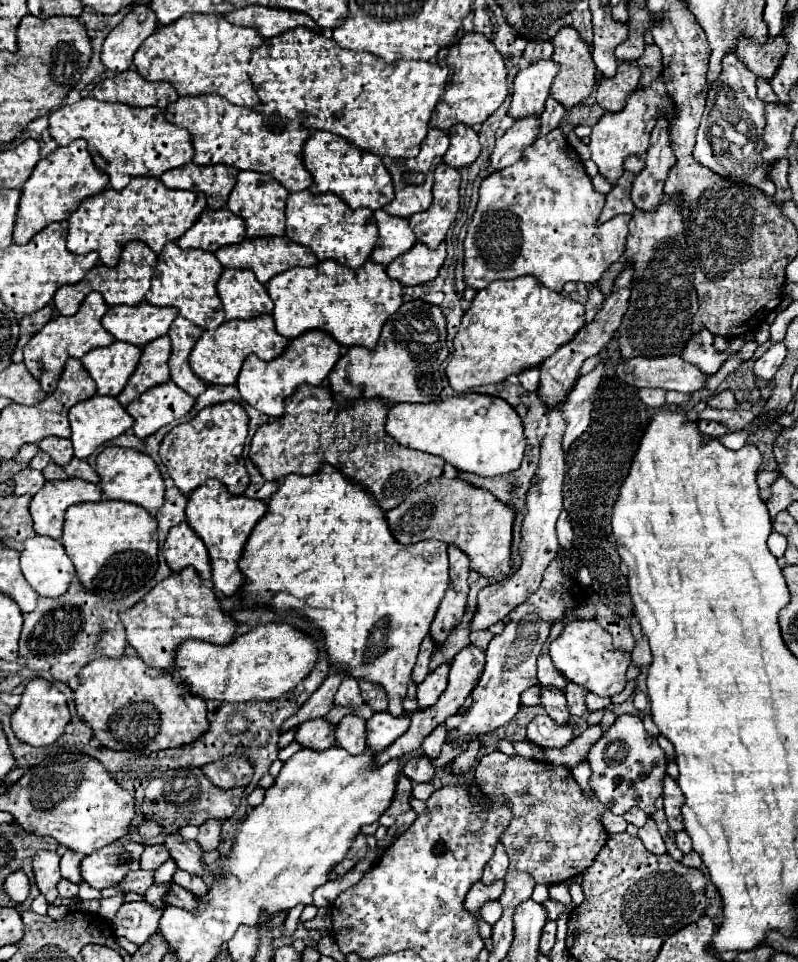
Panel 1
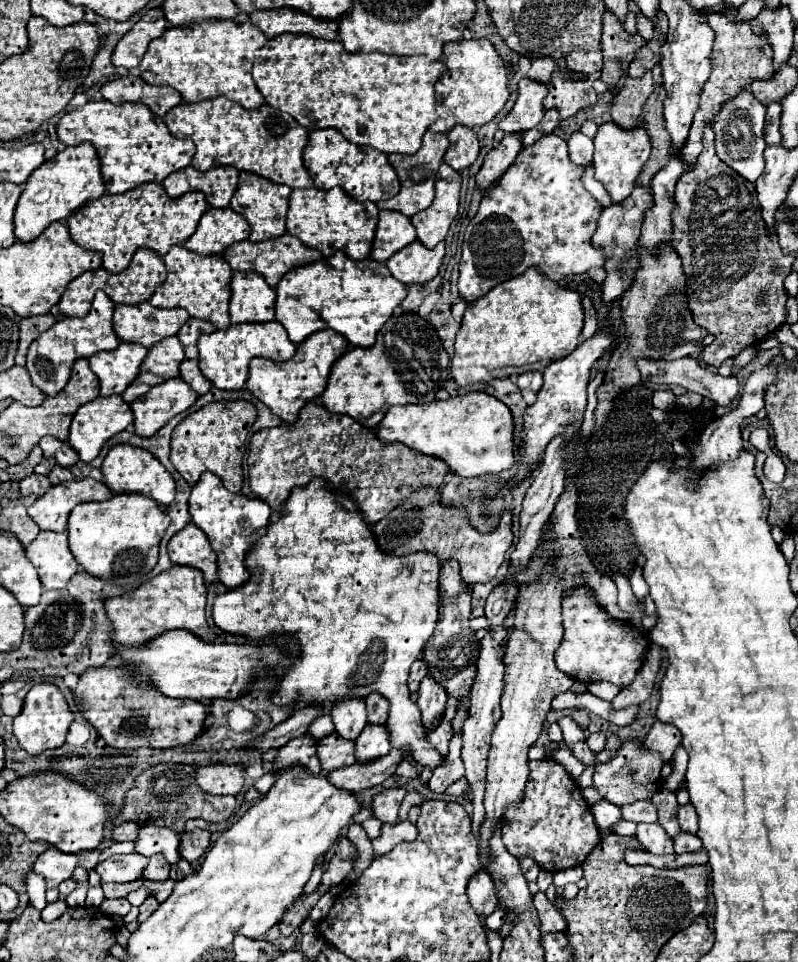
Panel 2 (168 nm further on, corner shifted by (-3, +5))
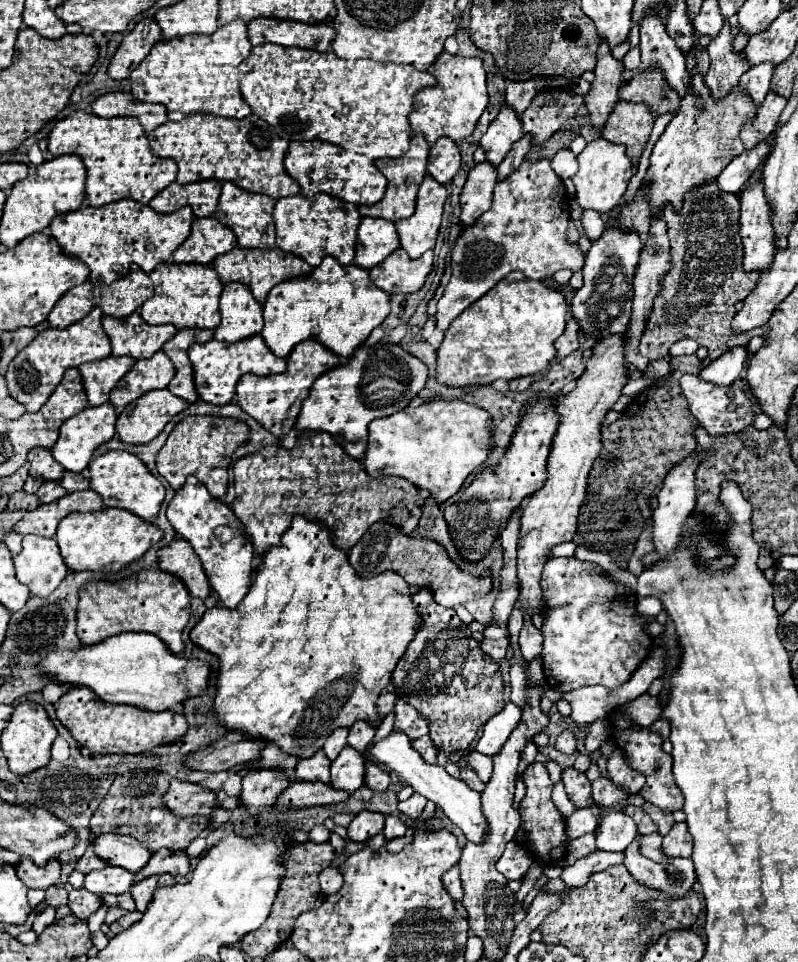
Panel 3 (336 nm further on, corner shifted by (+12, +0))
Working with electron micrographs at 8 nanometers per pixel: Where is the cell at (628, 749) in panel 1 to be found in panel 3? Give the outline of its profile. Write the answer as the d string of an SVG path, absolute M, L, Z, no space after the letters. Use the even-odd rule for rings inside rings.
M598 778L592 782L592 796L598 806L614 806L626 800L626 792L620 790L612 780L608 778Z

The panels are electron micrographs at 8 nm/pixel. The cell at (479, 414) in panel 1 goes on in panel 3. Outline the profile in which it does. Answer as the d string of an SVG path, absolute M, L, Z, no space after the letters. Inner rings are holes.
M434 400L418 408L408 406L370 422L364 470L372 478L406 478L420 490L428 490L430 498L442 504L452 498L468 474L486 460L492 440L490 430L490 414L462 400Z

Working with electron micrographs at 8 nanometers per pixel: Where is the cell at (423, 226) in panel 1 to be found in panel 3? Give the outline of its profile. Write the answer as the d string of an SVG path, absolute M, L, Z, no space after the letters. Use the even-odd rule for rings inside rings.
M428 174L420 184L416 212L406 220L394 222L400 236L400 246L408 252L410 258L420 258L426 250L434 248L442 222L444 200L446 188Z

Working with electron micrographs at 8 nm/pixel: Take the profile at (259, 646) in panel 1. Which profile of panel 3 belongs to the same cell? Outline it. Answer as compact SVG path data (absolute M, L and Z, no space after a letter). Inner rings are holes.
M116 634L96 646L80 650L56 650L38 662L38 672L58 684L88 686L108 704L132 704L146 710L170 710L186 698L200 696L208 686L210 668L202 660L174 656L154 634Z

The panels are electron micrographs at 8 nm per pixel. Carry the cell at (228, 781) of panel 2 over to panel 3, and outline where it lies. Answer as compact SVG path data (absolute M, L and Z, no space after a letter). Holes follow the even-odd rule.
M176 778L170 780L170 788L164 794L164 806L180 818L210 816L214 812L214 802L216 794L212 790Z

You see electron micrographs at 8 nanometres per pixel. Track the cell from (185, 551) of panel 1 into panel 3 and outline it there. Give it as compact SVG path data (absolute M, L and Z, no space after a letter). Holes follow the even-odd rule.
M178 538L170 546L158 550L158 566L160 570L180 578L186 584L190 596L206 598L210 594L210 584L202 570L200 558L194 554L186 540Z

